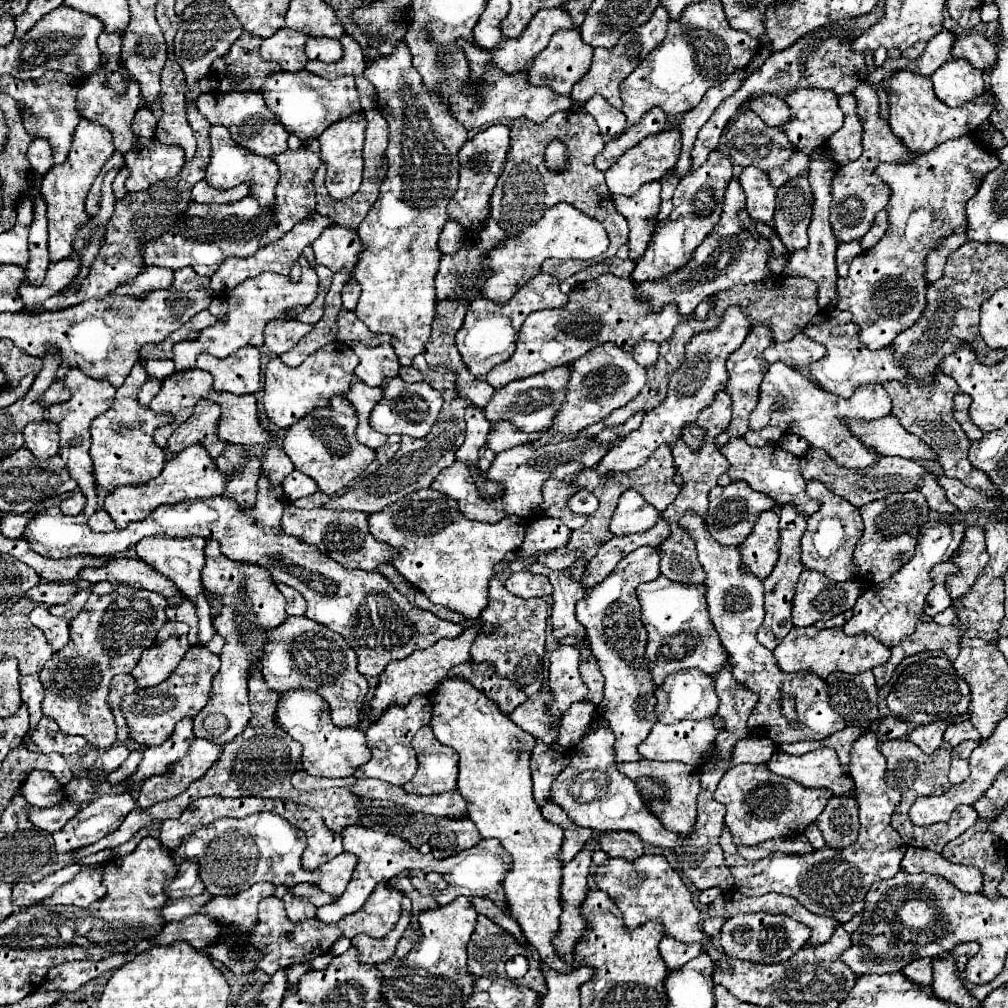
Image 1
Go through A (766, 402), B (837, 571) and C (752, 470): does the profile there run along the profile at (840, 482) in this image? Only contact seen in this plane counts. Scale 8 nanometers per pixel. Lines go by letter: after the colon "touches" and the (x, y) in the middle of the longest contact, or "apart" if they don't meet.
A: touches (840, 466)
B: touches (834, 492)
C: touches (800, 470)

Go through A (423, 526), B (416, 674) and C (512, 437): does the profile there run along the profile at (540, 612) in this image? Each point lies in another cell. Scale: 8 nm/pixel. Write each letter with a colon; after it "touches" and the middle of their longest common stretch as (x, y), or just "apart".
A: touches (488, 596)
B: touches (476, 638)
C: apart

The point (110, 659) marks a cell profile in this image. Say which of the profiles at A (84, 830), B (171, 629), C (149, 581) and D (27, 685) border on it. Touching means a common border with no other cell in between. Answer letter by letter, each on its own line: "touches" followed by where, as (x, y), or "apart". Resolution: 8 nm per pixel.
A: apart
B: touches (159, 631)
C: touches (134, 587)
D: touches (42, 696)

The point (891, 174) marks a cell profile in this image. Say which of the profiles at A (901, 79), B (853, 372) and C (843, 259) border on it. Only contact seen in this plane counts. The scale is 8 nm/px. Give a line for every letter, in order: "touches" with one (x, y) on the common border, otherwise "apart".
A: touches (941, 143)
B: touches (858, 330)
C: touches (849, 265)

